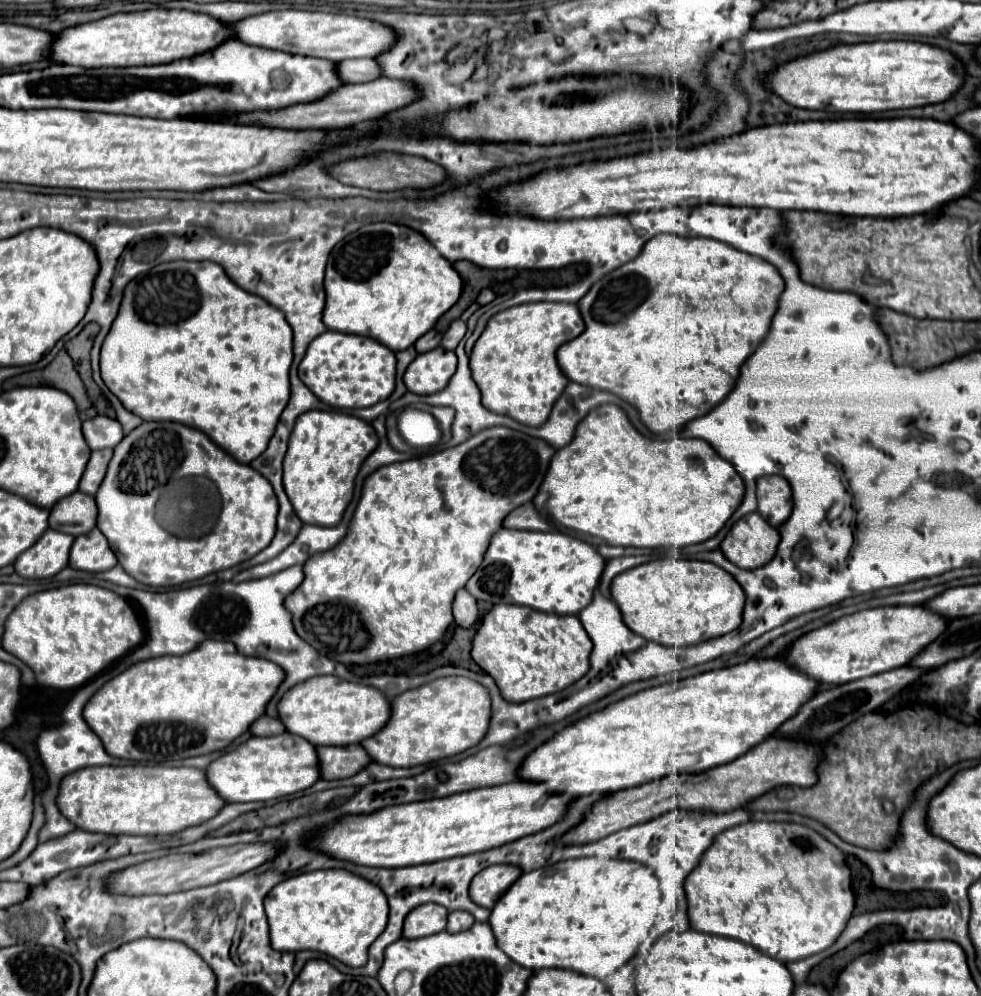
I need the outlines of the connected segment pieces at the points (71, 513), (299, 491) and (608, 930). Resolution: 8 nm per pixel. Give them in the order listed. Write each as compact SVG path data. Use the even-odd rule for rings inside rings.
M75 492L63 500L59 500L49 516L49 528L81 536L95 528L97 522L97 506L95 498L83 492Z
M311 410L297 418L283 460L283 486L301 522L321 526L337 526L341 522L353 498L355 476L377 444L379 438L373 426L351 414Z
M619 858L563 860L555 866L537 868L535 872L521 874L521 878L503 894L503 898L499 898L499 902L491 910L489 924L501 950L519 966L525 966L529 970L567 968L603 980L635 956L641 942L650 936L651 929L656 927L659 915L662 915L662 935L676 932L673 930L676 890L677 888L667 886L668 898L667 902L664 902L659 878L653 874L651 868L639 862Z

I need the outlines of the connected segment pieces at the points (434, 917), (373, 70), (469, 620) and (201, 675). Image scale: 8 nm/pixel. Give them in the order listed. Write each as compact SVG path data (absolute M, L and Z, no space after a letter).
M423 904L411 910L403 924L405 938L423 938L435 932L443 932L447 926L447 908L439 904Z
M351 60L351 62L339 62L339 72L343 74L343 82L369 82L381 76L381 68L377 60Z
M465 588L459 590L457 596L455 596L453 616L455 616L455 622L461 628L471 628L473 622L477 620L477 616L479 616L479 612L477 612L477 600Z
M205 640L201 646L197 646L195 652L189 652L185 656L163 656L163 658L153 658L153 660L143 660L131 668L127 668L125 672L121 672L115 680L107 682L85 706L83 716L87 720L87 724L93 728L93 732L101 738L105 750L111 756L117 758L125 758L125 760L137 760L137 762L171 762L171 760L183 760L189 756L203 756L203 754L211 754L211 752L219 752L225 750L235 738L239 738L243 732L249 730L249 726L261 718L265 714L265 708L269 704L269 700L275 696L279 684L285 680L285 672L281 666L277 666L271 660L263 660L263 658L255 658L255 656L243 656L237 652L237 646L225 640Z

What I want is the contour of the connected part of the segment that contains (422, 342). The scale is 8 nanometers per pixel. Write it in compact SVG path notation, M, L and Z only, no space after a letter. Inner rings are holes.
M429 330L427 334L423 334L423 338L419 338L419 342L415 342L415 350L417 352L429 352L433 348L437 348L441 342L441 334L435 330Z

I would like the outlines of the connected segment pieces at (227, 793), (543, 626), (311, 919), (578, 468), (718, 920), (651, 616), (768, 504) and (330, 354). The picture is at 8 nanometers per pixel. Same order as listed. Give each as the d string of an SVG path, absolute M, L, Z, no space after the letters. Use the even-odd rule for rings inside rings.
M283 732L271 738L249 738L233 752L219 756L207 768L207 780L227 802L265 802L301 792L321 778L317 750L305 738Z
M497 604L483 618L473 638L473 660L493 676L503 698L509 702L527 702L539 696L555 694L589 670L591 640L577 616L557 616L535 612L517 604Z
M343 868L315 870L279 882L265 898L271 946L283 952L317 950L347 966L365 966L367 950L387 926L389 904L383 890Z
M603 404L577 426L573 442L555 452L533 504L559 530L585 532L611 546L685 548L713 538L741 506L743 494L743 478L709 442L699 438L645 438L619 406Z
M749 820L721 832L703 854L703 862L689 874L685 892L691 928L747 942L765 954L783 958L783 962L803 960L833 946L855 908L851 868L847 866L843 850L813 828L795 822Z
M663 558L635 566L611 584L613 600L635 634L675 648L693 646L733 632L741 624L745 592L739 582L708 561Z
M763 476L757 480L757 500L759 514L771 522L771 526L779 528L793 510L791 486L783 476Z
M327 330L307 348L299 364L299 378L333 408L367 408L389 398L395 390L395 352L367 336Z

